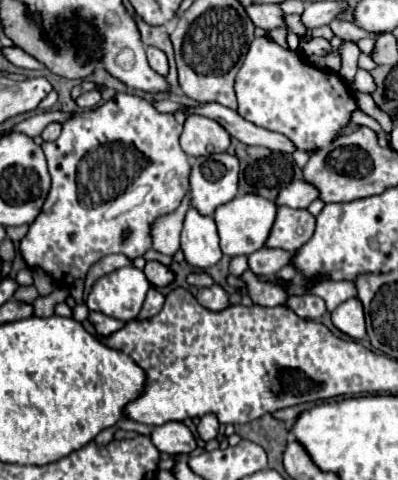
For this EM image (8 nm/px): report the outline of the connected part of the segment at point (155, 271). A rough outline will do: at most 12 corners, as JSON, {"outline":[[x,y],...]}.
{"outline":[[146,261],[144,275],[154,287],[174,281],[174,273],[158,261]]}

